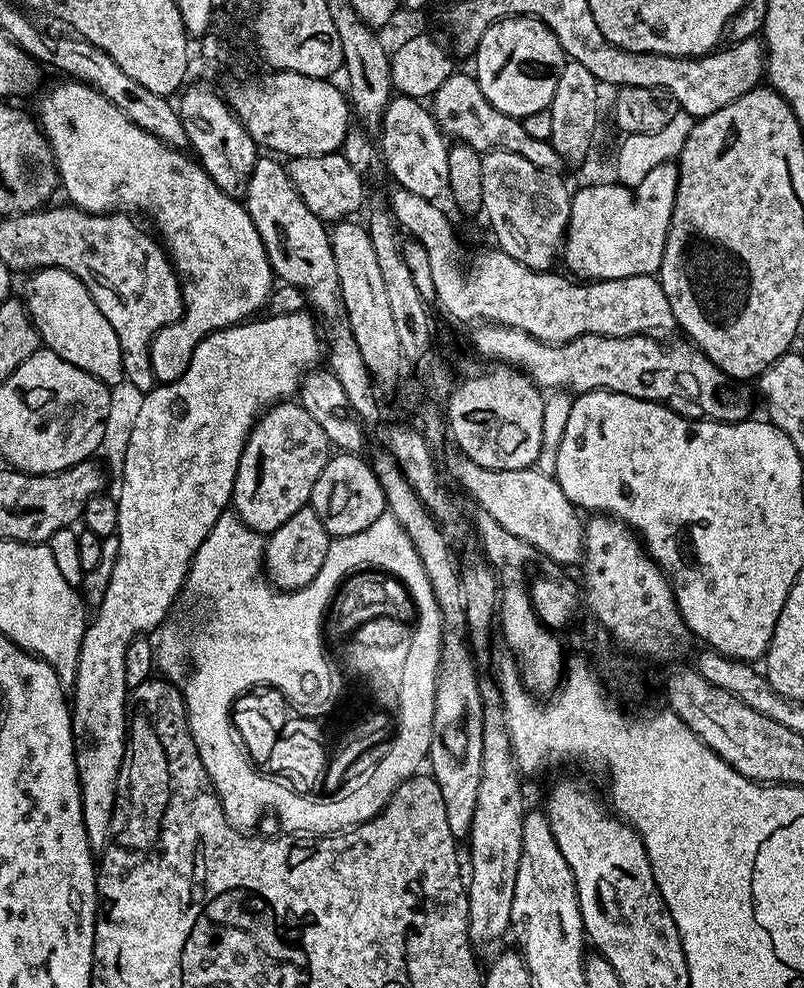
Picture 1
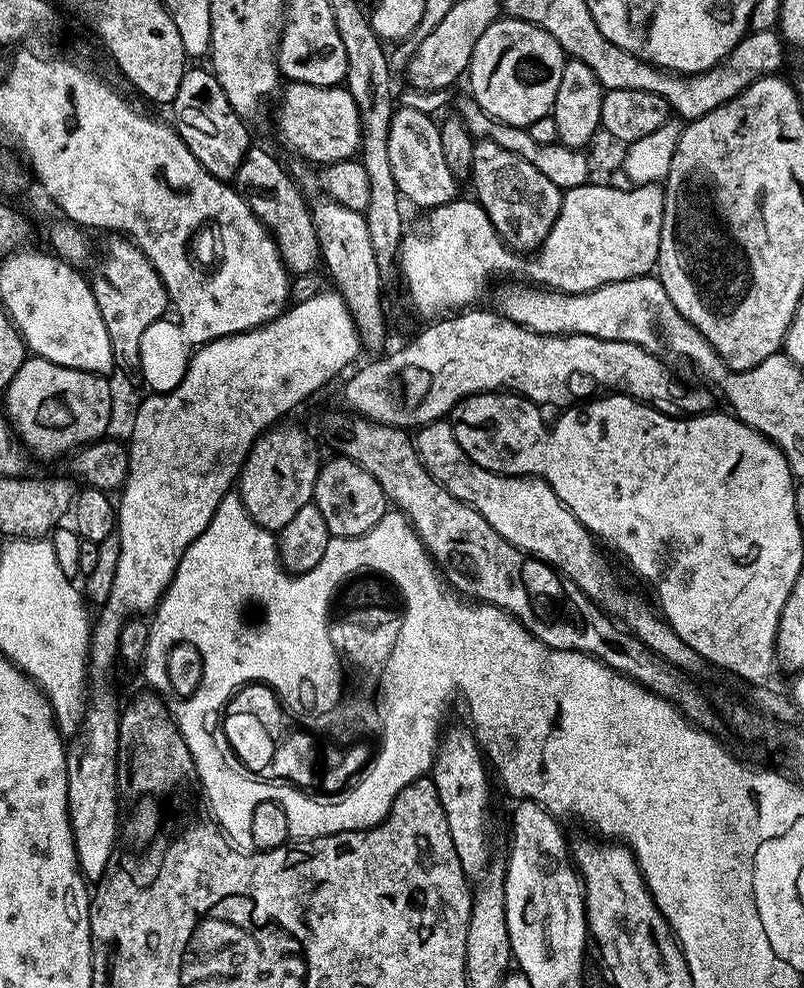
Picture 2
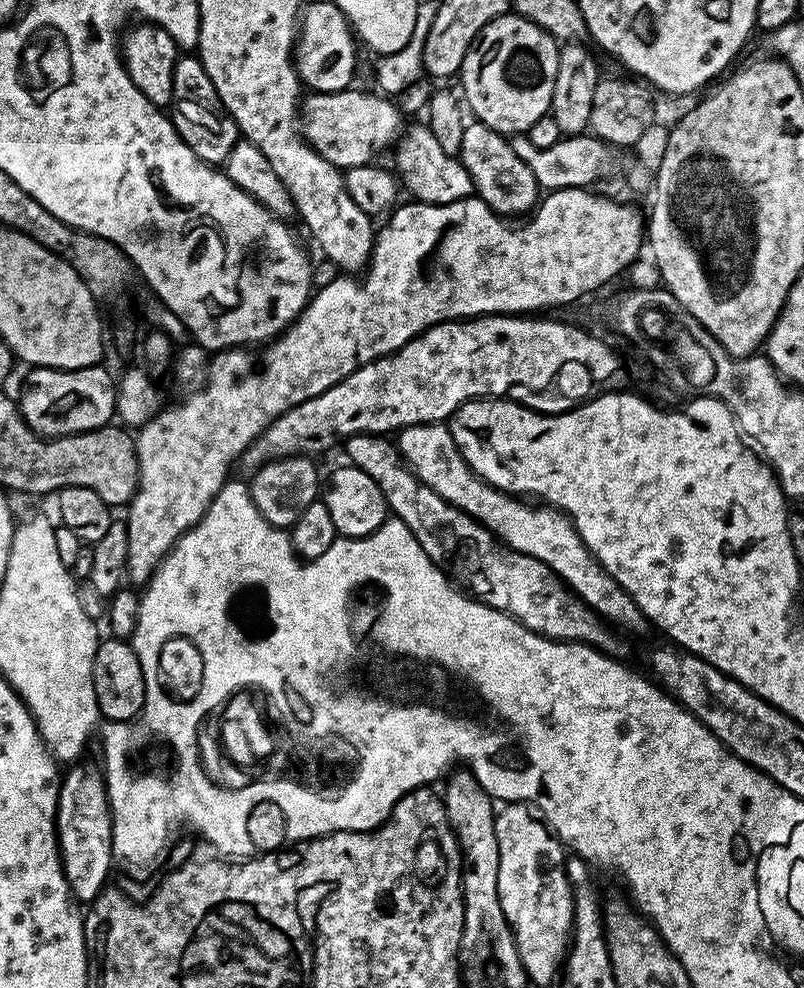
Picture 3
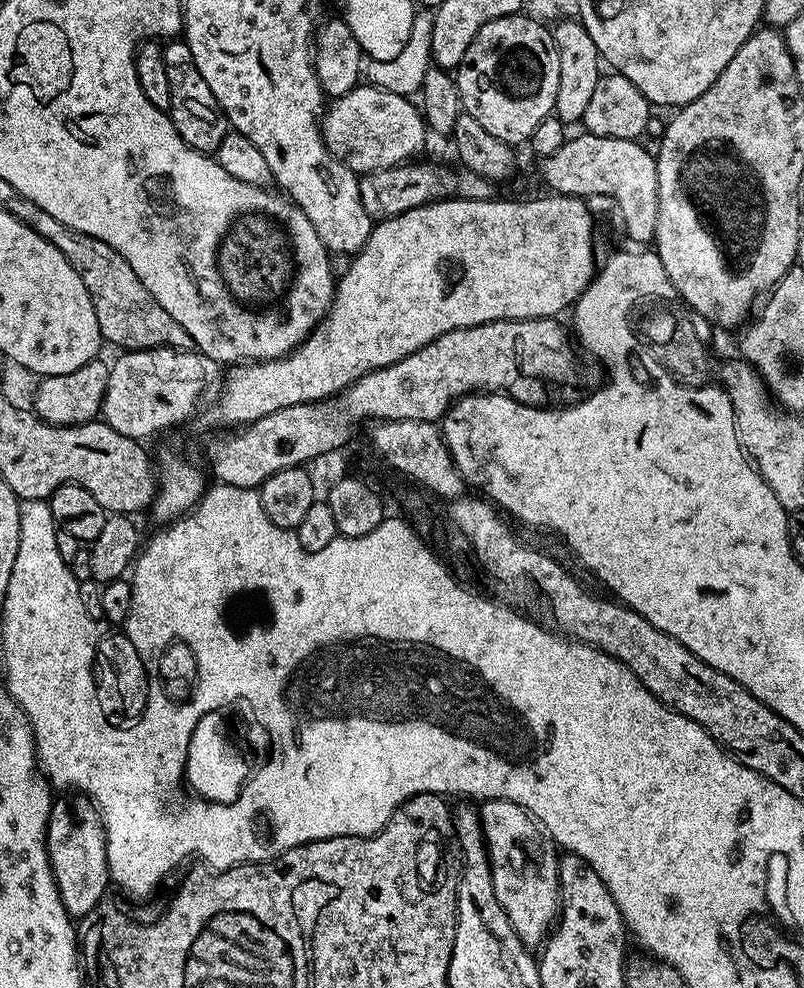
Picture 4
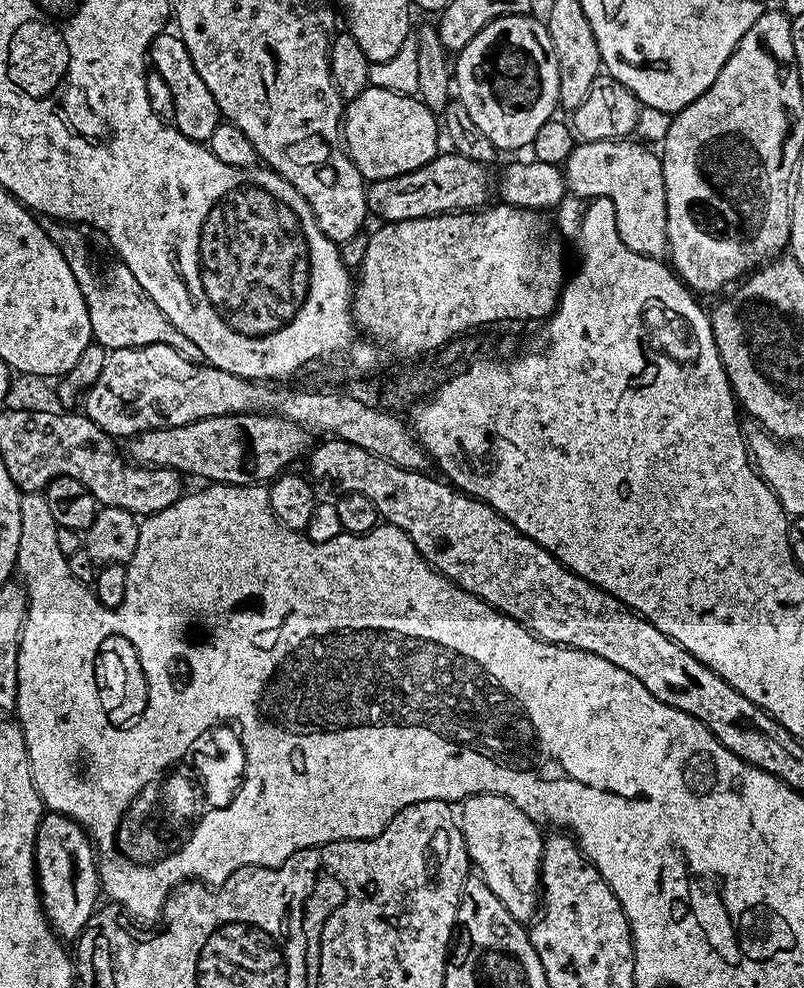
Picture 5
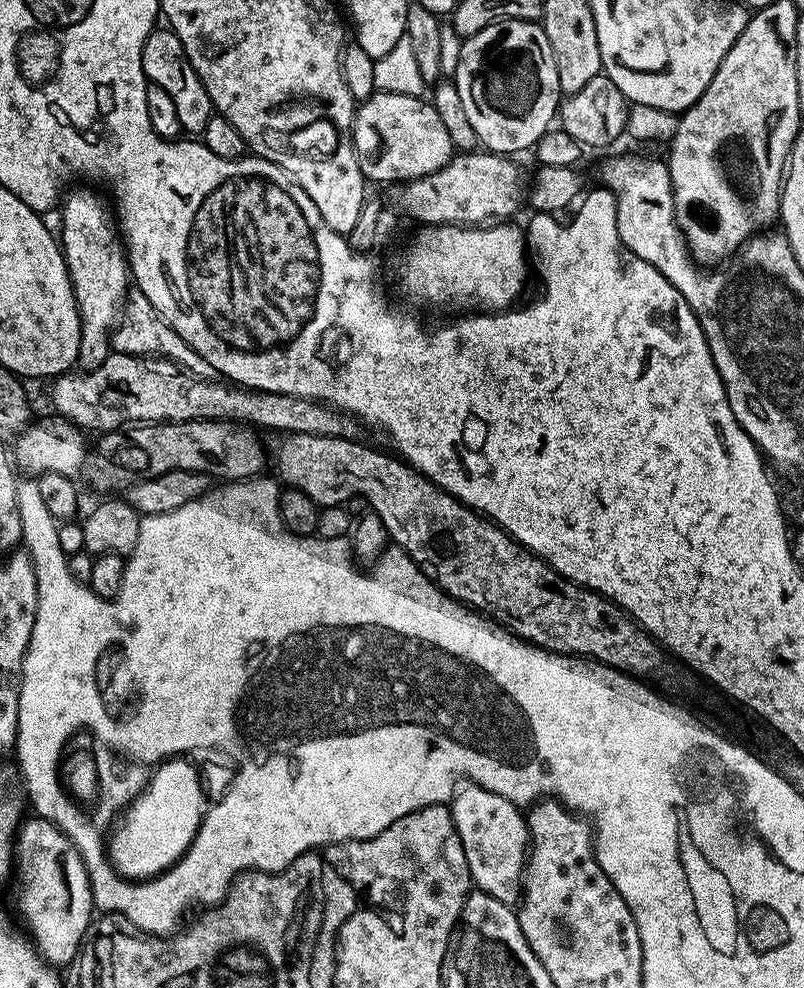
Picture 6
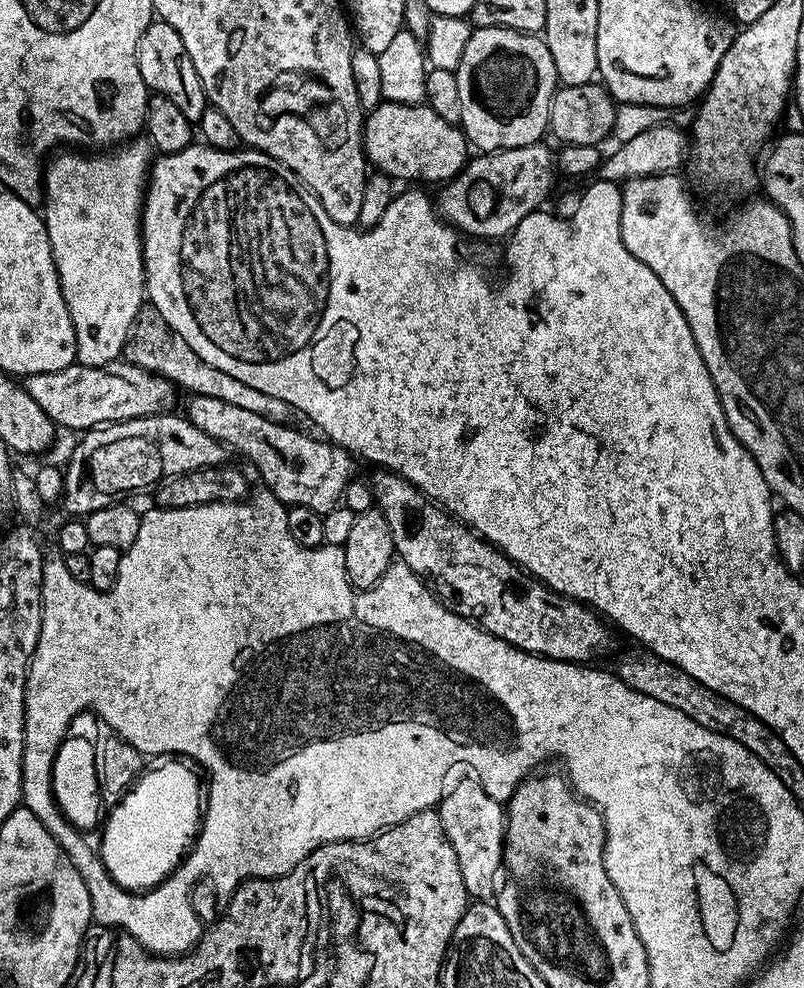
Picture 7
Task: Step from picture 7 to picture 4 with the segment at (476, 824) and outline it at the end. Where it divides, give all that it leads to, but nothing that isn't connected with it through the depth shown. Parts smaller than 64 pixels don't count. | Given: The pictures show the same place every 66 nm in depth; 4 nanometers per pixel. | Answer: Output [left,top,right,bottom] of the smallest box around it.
[479,800,560,950]

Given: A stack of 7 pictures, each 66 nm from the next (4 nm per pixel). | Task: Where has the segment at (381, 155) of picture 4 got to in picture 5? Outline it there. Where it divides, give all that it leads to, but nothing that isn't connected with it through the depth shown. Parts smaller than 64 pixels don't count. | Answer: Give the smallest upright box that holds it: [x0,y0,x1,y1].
[342,86,442,181]

